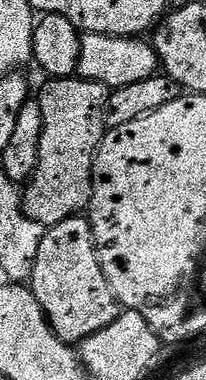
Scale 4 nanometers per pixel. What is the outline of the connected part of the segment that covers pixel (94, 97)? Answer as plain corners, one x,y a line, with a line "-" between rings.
80,75
46,82
39,94
43,111
39,159
22,196
26,216
44,227
58,225
88,210
93,197
93,159
107,132
105,104
111,92
103,83
86,81

